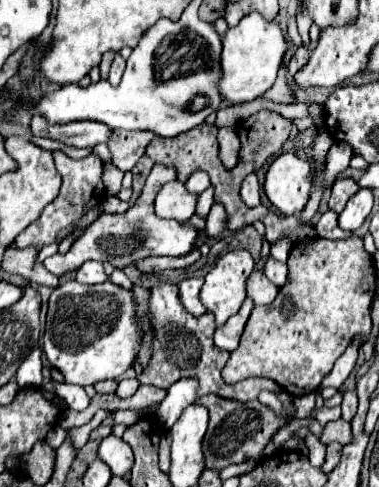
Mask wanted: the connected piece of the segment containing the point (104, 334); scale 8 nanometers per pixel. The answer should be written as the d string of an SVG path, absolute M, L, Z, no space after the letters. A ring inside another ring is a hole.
M69 280L57 286L49 298L47 326L43 336L43 350L47 360L63 372L67 384L95 384L99 380L119 378L133 366L141 328L137 326L137 306L133 292L127 292L113 282L95 286L83 286L77 280Z

